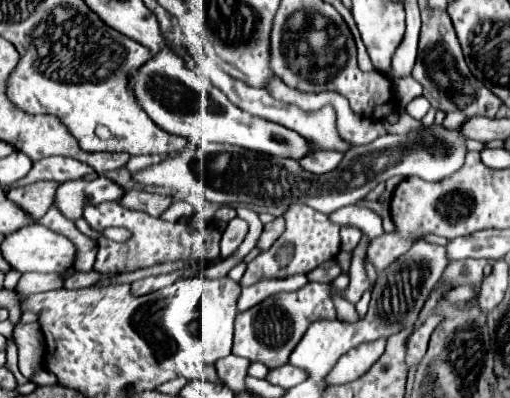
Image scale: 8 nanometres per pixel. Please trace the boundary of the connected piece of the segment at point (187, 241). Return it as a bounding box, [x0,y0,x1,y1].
[83,201,221,273]

